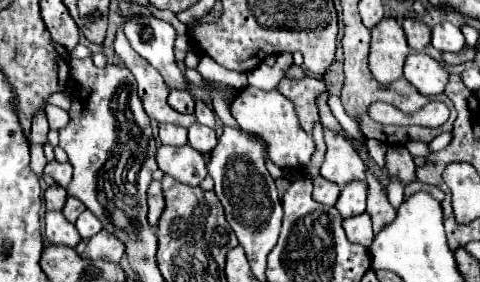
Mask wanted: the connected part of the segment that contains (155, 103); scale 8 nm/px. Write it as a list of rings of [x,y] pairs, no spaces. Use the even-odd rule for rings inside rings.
[[[116,30],[114,50],[120,56],[120,60],[130,68],[130,72],[136,76],[138,96],[150,118],[154,118],[158,122],[178,124],[184,128],[188,128],[190,124],[196,122],[194,114],[180,114],[180,112],[172,110],[172,106],[168,104],[169,88],[160,78],[160,72],[154,70],[144,58],[140,58],[132,50],[132,46],[130,46],[128,38],[122,34],[122,30]]]

